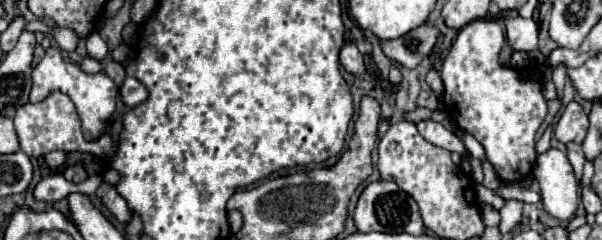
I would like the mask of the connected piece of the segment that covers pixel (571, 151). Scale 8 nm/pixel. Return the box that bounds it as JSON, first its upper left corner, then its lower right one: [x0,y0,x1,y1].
[568,144,586,182]

